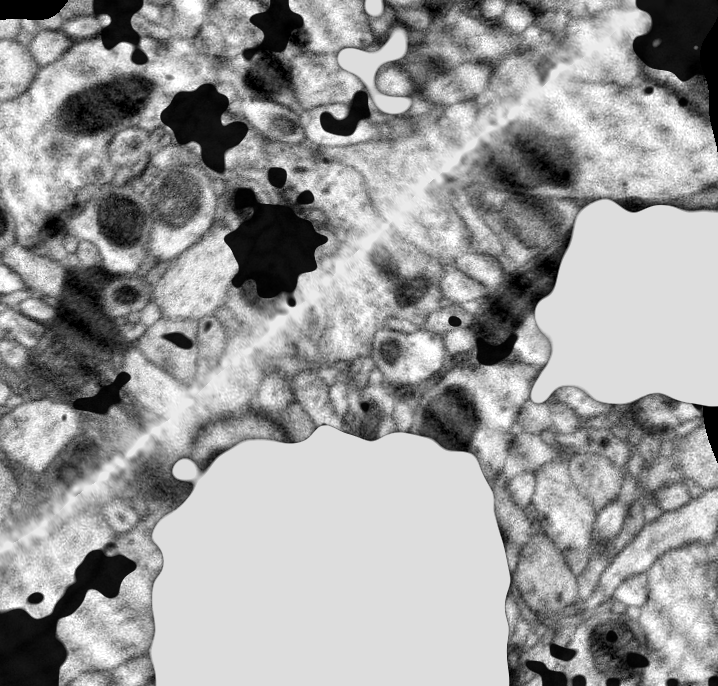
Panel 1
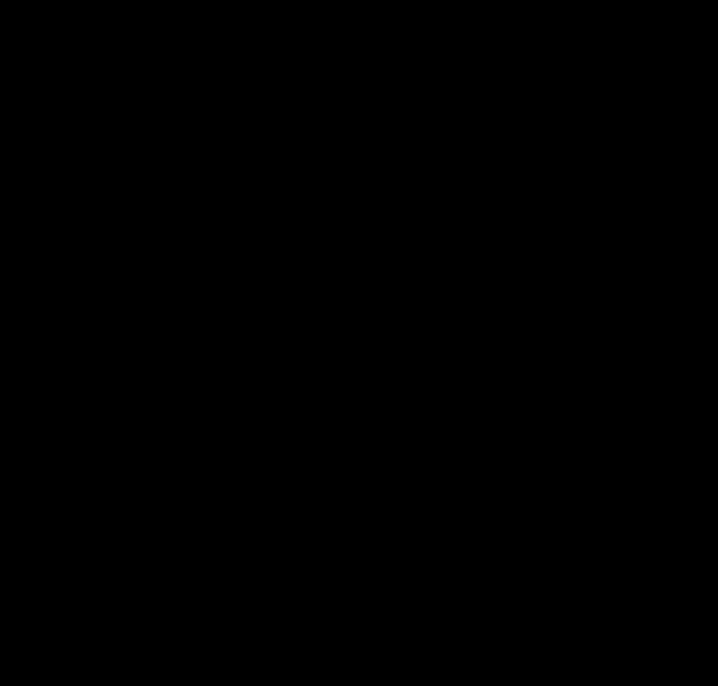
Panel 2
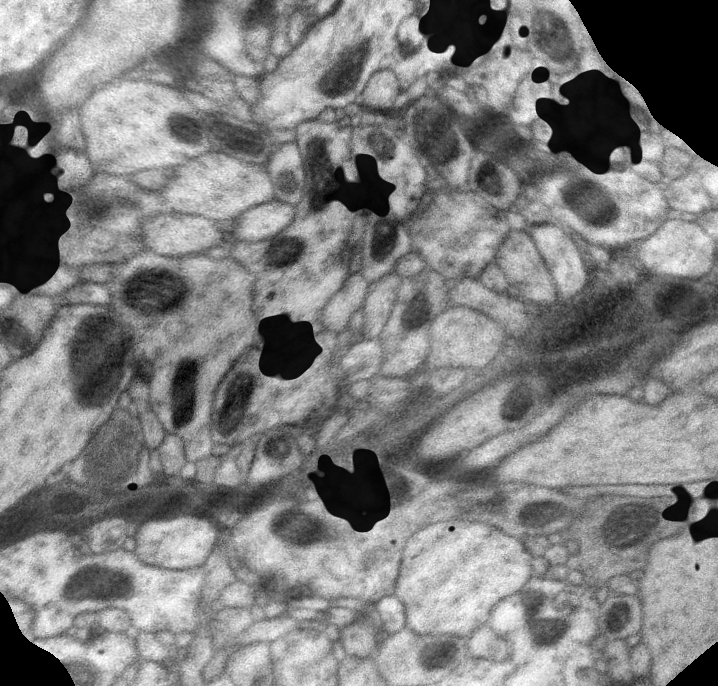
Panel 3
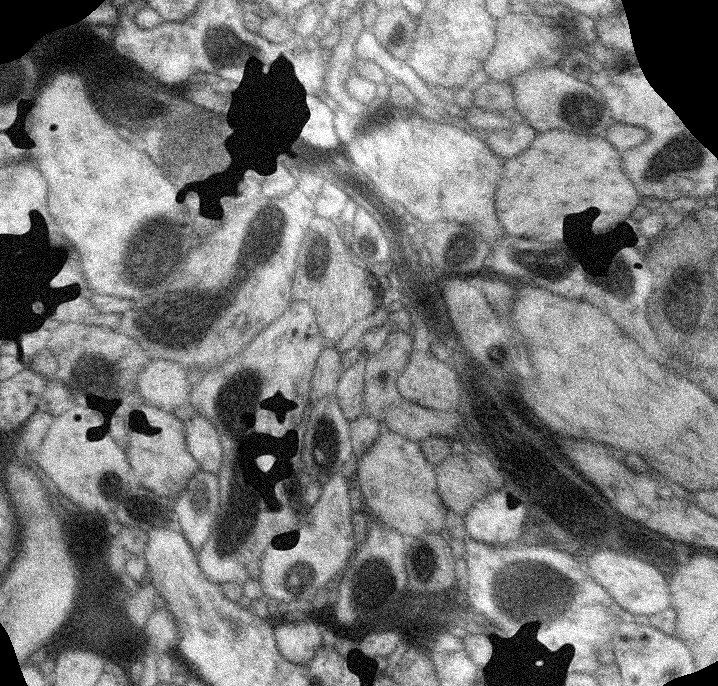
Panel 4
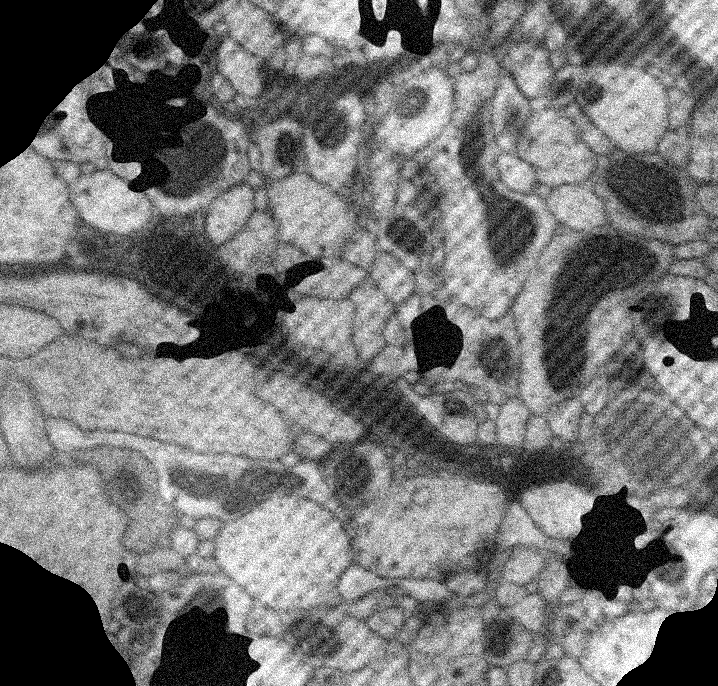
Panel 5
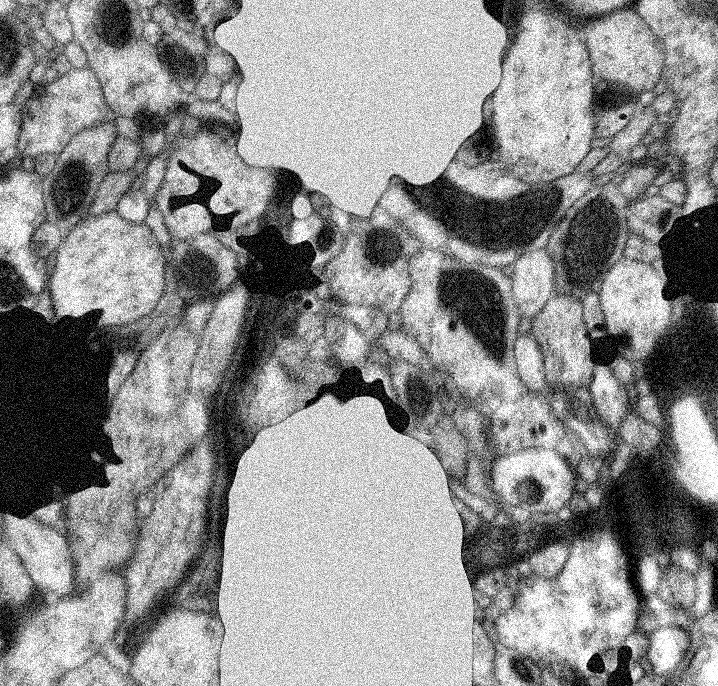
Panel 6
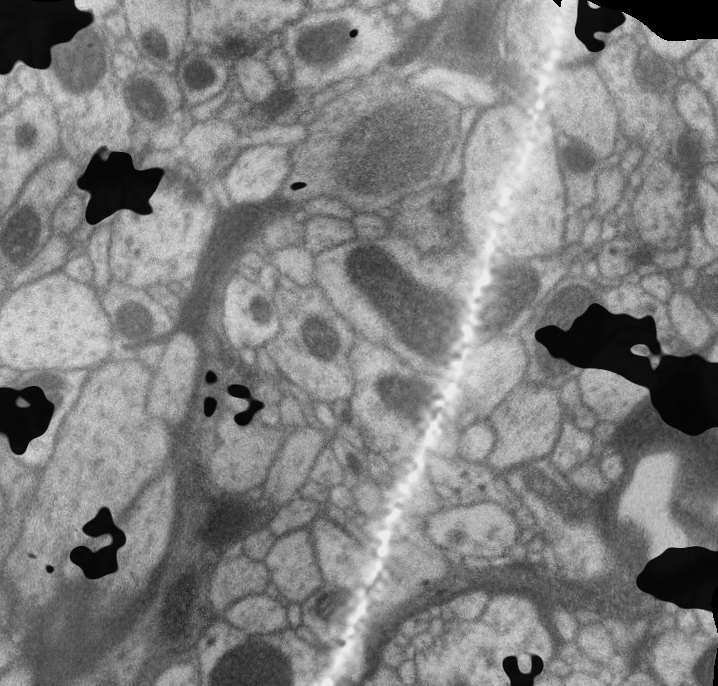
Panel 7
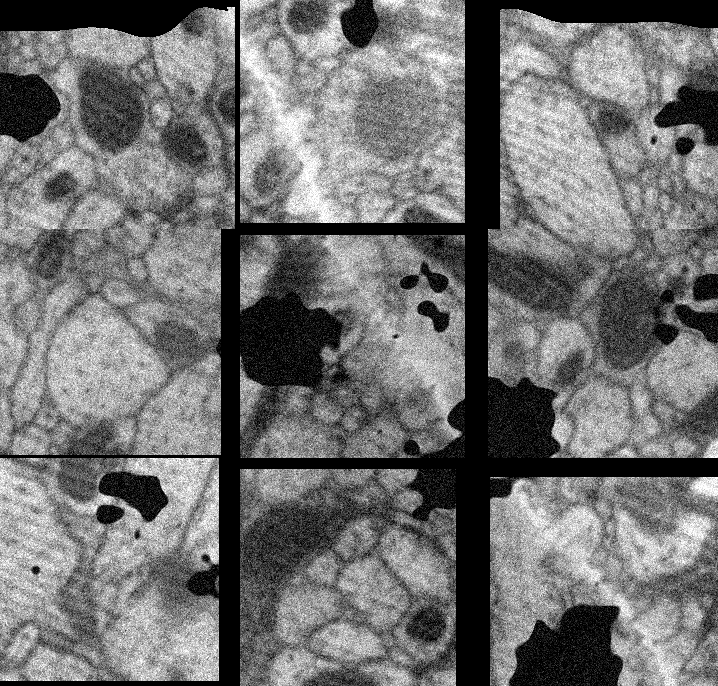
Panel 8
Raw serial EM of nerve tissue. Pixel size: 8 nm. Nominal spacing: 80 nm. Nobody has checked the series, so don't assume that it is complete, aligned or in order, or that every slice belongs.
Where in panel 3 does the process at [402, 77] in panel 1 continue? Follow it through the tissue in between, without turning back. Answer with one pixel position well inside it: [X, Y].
[176, 234]

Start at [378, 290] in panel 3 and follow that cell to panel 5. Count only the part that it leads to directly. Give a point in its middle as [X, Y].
[396, 279]

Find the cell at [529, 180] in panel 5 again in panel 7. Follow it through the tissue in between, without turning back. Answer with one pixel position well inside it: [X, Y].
[475, 445]

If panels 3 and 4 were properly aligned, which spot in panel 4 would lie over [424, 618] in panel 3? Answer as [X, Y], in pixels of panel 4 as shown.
[552, 142]

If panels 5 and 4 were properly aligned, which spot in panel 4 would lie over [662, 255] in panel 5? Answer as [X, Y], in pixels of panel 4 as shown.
[120, 321]

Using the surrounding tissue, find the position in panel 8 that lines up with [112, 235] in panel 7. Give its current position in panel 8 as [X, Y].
[150, 260]

